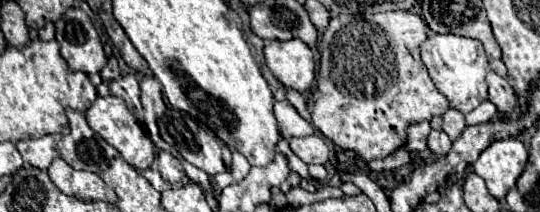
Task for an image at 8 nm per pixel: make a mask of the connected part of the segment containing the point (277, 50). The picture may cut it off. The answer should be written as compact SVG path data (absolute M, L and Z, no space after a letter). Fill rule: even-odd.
M301 39L269 41L265 45L265 61L287 89L305 93L315 79L313 53Z

